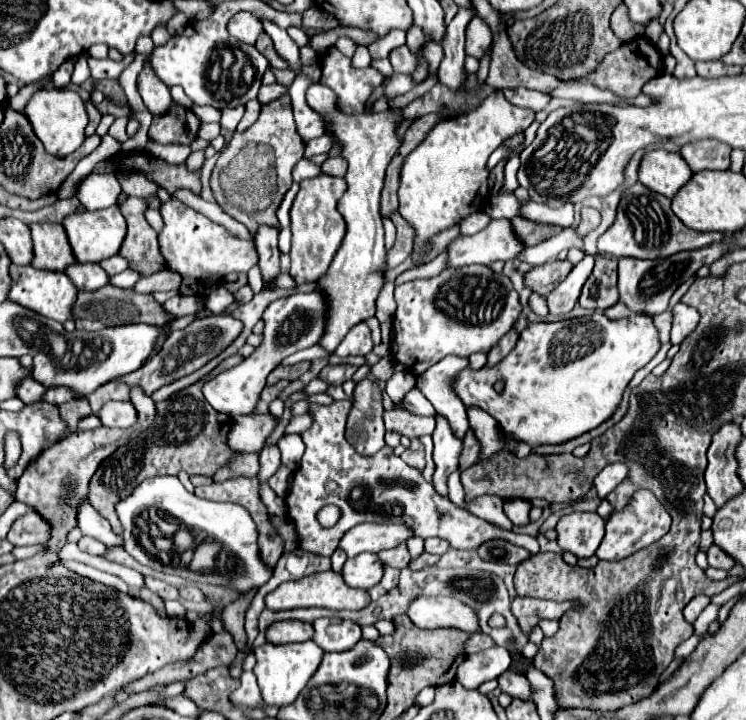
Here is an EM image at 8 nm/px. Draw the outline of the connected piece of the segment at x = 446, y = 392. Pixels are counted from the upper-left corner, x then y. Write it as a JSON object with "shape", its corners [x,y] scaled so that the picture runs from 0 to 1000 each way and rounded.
{"shape":[[[597,494],[591,503],[570,514],[559,525],[559,539],[575,553],[575,558],[583,564],[586,575],[591,575],[602,592],[607,592],[607,600],[613,608],[621,608],[629,597],[626,586],[626,569],[607,547],[607,525],[615,514],[621,514],[629,506],[629,497],[613,497],[613,494]]]}

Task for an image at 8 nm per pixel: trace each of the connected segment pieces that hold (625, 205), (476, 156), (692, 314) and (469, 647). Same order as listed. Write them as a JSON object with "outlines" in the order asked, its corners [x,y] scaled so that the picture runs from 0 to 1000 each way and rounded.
{"outlines":[[[[849,256],[840,264],[835,264],[827,303],[822,314],[806,325],[800,333],[800,344],[808,353],[822,353],[827,358],[832,356],[849,356],[849,358],[894,358],[899,353],[908,353],[913,347],[934,347],[940,342],[953,342],[956,336],[966,336],[966,331],[977,331],[977,322],[972,325],[940,325],[932,319],[924,319],[899,292],[899,278],[865,261],[862,256]]],[[[664,125],[645,144],[642,153],[586,169],[570,194],[543,217],[535,239],[535,294],[556,317],[556,350],[570,353],[575,333],[586,322],[615,311],[634,294],[645,294],[655,283],[655,239],[650,233],[653,219],[669,200],[704,181],[714,169],[714,153],[688,147],[674,128]]],[[[921,422],[902,425],[902,447],[899,447],[899,478],[913,478],[921,464],[932,458],[937,447],[937,433]]],[[[637,878],[637,881],[631,881],[631,886],[629,886],[626,894],[623,894],[623,906],[626,906],[626,908],[634,908],[634,906],[650,903],[650,900],[655,900],[655,897],[664,897],[664,892],[658,889],[658,883],[645,881],[645,878]]]]}

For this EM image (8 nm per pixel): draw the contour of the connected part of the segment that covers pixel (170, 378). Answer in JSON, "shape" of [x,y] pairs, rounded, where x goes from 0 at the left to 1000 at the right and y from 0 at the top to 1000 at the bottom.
{"shape":[[[275,439],[275,442],[264,442],[256,453],[245,456],[245,458],[232,458],[232,464],[221,472],[218,483],[213,486],[213,492],[197,503],[194,508],[189,508],[184,517],[170,519],[160,528],[170,531],[173,536],[186,533],[194,547],[205,547],[208,542],[213,542],[221,533],[229,533],[261,514],[267,514],[269,508],[275,508],[283,497],[288,497],[294,489],[299,489],[323,461],[326,450],[310,439]]]}

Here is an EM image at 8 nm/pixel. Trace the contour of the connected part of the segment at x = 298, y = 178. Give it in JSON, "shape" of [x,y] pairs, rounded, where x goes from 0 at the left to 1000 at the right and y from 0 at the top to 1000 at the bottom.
{"shape":[[[406,219],[395,233],[393,233],[393,250],[395,253],[406,253],[406,250],[414,250],[414,247],[422,247],[425,242],[430,242],[430,231],[420,228],[417,222]]]}

